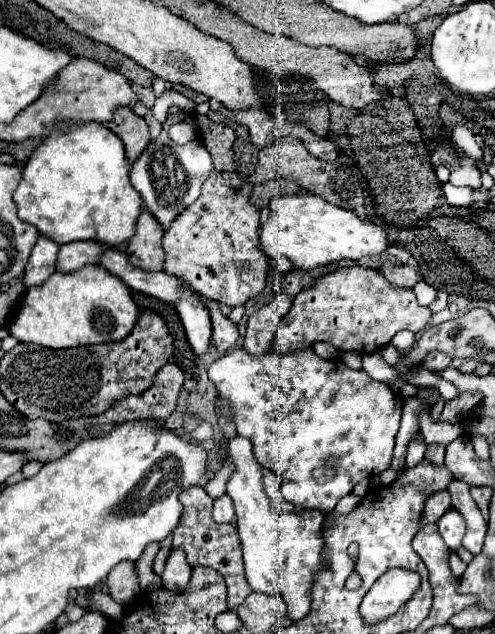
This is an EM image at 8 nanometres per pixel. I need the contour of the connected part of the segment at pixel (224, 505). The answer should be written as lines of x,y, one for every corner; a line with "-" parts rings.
223,495
223,497
215,499
213,519
217,523
231,523
235,519
235,507
233,507
233,499
229,499
229,495

